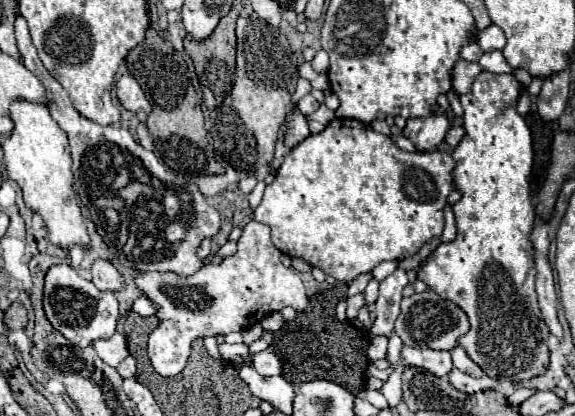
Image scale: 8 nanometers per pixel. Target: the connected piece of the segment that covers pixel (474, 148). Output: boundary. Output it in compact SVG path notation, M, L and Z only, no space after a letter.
M481 71L473 83L471 93L461 95L465 137L451 153L457 167L453 173L455 187L463 197L453 205L457 219L457 237L451 243L441 243L427 259L423 259L417 279L427 283L439 297L453 301L469 317L469 331L459 337L459 345L467 351L473 363L491 379L509 379L523 383L537 375L543 375L549 367L547 337L549 329L541 319L535 293L535 259L529 233L533 231L535 211L531 205L529 175L533 167L531 131L525 119L517 113L515 105L521 95L521 83L513 75L495 75Z

